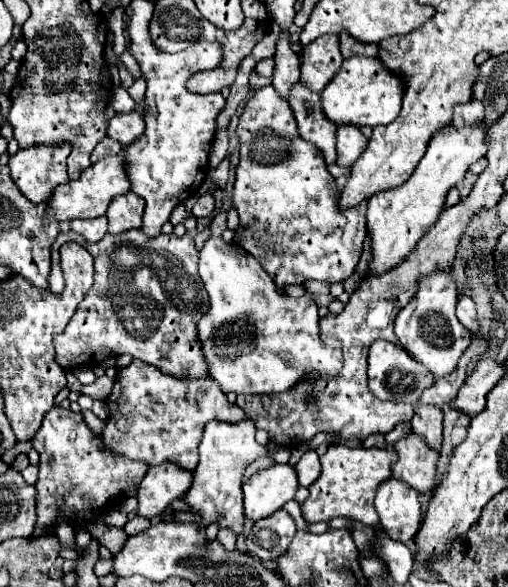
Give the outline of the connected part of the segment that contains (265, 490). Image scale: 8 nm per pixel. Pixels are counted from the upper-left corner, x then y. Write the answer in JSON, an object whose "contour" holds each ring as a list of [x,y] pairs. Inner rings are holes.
{"contour":[[[276,463],[264,471],[250,475],[244,485],[244,517],[246,521],[258,521],[270,517],[282,505],[294,499],[298,489],[296,471],[290,465]]]}

